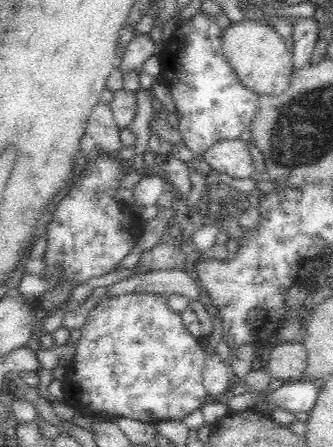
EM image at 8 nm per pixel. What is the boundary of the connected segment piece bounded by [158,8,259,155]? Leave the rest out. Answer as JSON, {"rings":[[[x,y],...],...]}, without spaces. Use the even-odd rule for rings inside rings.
{"rings":[[[201,8],[194,16],[179,22],[173,26],[171,37],[163,43],[163,52],[159,55],[162,75],[160,80],[166,88],[174,107],[176,107],[178,118],[178,133],[182,137],[182,144],[188,147],[193,154],[203,154],[213,144],[221,140],[239,139],[242,132],[250,130],[252,121],[255,119],[259,95],[249,91],[242,81],[237,77],[234,69],[222,54],[222,28],[217,19],[204,14]]]}

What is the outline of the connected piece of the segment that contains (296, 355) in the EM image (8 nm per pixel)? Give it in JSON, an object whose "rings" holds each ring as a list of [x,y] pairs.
{"rings":[[[300,339],[280,342],[269,356],[267,372],[283,382],[303,380],[307,360],[307,348]]]}

